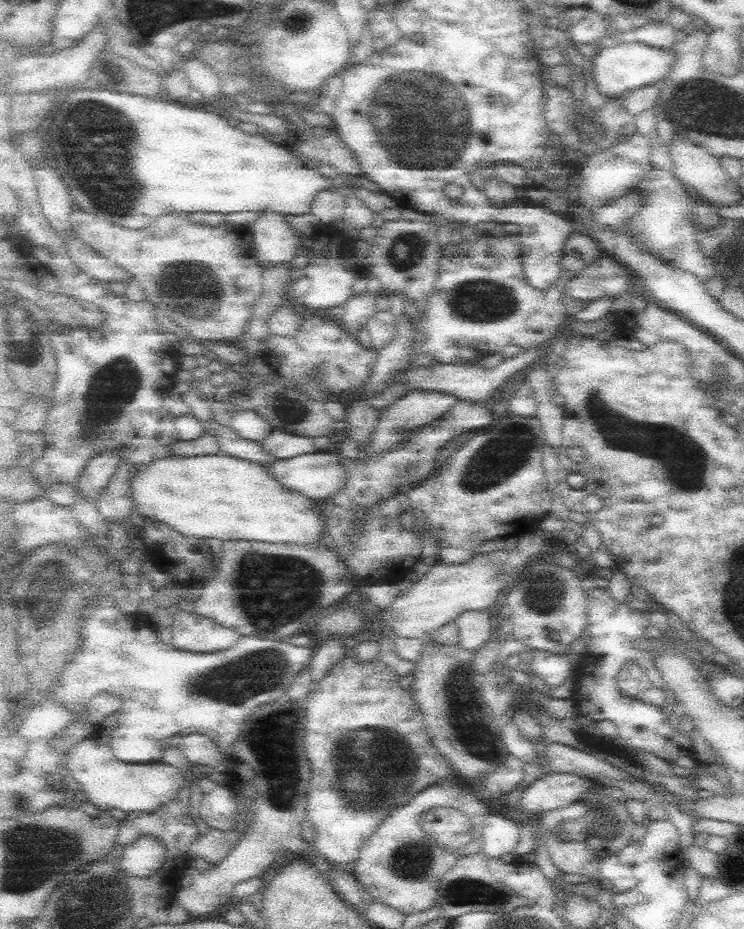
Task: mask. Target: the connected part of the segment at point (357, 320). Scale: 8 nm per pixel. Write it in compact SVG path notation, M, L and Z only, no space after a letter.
M368 291L360 295L354 294L343 306L344 313L338 318L340 324L354 335L364 332L369 319L380 310L376 304L381 295L381 292Z

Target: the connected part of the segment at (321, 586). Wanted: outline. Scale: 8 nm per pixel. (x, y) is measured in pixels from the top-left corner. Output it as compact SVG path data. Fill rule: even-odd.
M230 540L223 546L220 568L216 576L203 582L204 588L193 606L198 615L216 621L226 628L236 629L242 636L288 640L294 634L300 634L301 626L308 624L325 608L336 606L350 598L357 585L352 580L353 572L327 542L306 548L290 543L266 544L266 542Z

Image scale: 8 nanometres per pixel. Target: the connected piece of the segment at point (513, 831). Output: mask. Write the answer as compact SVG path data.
M488 814L483 826L483 849L488 859L500 859L503 854L512 853L518 845L520 824L516 820Z

